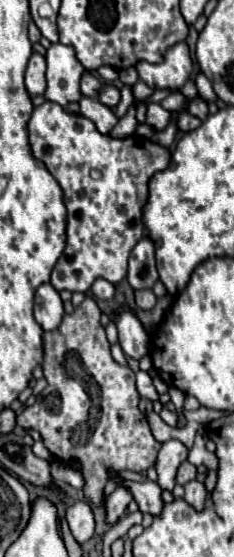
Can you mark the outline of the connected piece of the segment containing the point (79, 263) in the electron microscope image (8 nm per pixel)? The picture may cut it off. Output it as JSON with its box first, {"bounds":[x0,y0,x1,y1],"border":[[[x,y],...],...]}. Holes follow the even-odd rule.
{"bounds":[29,101,169,291],"border":[[[45,101],[35,107],[29,119],[29,145],[33,155],[45,163],[49,173],[57,179],[65,193],[67,207],[67,245],[63,255],[51,273],[51,285],[61,291],[89,291],[97,277],[103,277],[111,283],[119,283],[127,273],[127,257],[135,243],[145,235],[143,223],[143,207],[149,197],[149,179],[165,171],[169,165],[169,151],[143,139],[139,135],[131,135],[127,139],[113,139],[109,135],[101,135],[95,125],[83,115],[65,113],[65,109],[53,101]],[[99,169],[101,179],[91,179],[91,171]]]}

